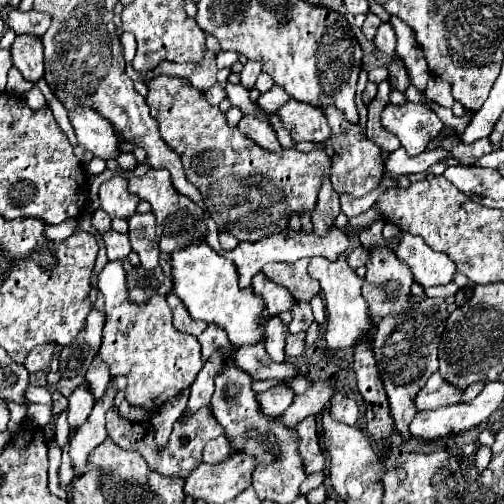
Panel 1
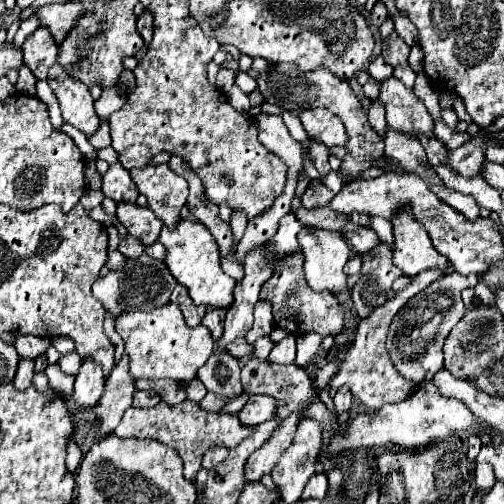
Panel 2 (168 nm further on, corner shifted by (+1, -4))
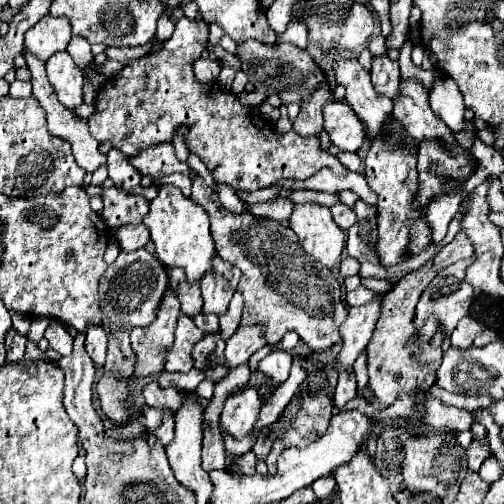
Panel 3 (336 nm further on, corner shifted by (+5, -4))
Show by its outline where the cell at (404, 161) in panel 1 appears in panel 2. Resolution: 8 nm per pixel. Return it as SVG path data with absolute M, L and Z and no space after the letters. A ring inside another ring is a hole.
M483 130L469 142L453 148L445 154L445 166L465 178L475 178L485 162L485 134Z

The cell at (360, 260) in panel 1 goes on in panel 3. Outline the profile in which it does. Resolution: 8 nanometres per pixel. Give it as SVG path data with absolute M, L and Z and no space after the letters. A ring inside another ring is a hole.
M343 256L341 264L339 264L339 274L341 274L343 278L355 276L355 274L359 274L359 268L361 268L361 264L359 264L353 256Z

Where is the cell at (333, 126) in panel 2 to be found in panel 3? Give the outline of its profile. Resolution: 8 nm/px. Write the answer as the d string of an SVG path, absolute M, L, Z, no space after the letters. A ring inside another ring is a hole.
M347 100L325 104L323 118L325 118L325 130L329 132L331 142L339 150L357 152L363 146L363 142L367 140L365 124L353 112L353 108Z

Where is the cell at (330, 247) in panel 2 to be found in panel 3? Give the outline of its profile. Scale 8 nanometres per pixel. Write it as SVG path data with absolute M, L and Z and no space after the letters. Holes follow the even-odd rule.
M317 202L295 204L289 228L299 236L301 246L323 266L333 268L341 262L345 232L333 222L329 208Z

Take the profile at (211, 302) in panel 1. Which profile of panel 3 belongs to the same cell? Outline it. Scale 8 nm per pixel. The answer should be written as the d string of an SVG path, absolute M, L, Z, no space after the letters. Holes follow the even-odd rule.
M165 184L159 188L159 194L149 202L149 212L143 216L143 224L151 230L157 258L165 266L185 268L189 280L201 280L201 276L205 276L205 272L211 268L215 244L209 230L209 216L199 204L183 196L177 186Z

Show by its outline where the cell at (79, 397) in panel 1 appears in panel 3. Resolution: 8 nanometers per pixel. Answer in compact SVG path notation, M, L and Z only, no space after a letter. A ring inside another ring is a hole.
M89 324L85 348L87 348L89 356L93 358L95 366L101 368L105 362L105 354L107 354L107 332L101 324Z

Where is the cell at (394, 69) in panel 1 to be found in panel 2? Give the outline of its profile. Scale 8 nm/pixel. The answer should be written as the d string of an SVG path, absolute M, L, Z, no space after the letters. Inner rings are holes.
M393 32L387 40L383 40L383 52L381 52L381 56L383 56L383 60L387 64L391 64L393 68L397 68L397 66L401 66L401 64L407 62L409 50L411 48L399 38L399 34Z

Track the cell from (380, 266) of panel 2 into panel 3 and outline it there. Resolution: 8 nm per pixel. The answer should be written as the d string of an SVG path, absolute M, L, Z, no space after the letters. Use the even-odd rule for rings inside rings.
M361 198L355 202L353 212L357 214L357 224L347 230L347 254L357 258L361 262L359 276L375 276L375 278L387 278L391 274L391 268L385 268L377 254L377 212L373 206L365 204Z

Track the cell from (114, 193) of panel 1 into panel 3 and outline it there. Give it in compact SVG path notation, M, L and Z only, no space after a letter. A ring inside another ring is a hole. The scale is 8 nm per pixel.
M111 148L107 154L109 162L107 162L107 170L109 170L109 178L115 182L115 188L121 190L131 190L135 186L139 186L141 182L141 174L137 172L137 168L133 168L129 164L129 156L125 156L121 150Z

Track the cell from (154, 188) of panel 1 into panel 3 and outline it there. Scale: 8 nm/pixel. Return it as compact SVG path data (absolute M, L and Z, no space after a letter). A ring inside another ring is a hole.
M161 142L141 150L137 156L131 158L131 164L143 176L149 174L153 180L169 176L171 172L189 172L189 166L175 156L175 148L171 142Z

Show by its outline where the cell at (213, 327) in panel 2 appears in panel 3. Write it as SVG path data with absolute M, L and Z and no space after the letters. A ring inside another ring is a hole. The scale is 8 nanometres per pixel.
M217 254L211 260L211 272L207 272L201 278L201 290L203 290L203 314L221 314L229 306L229 300L233 292L237 290L237 282L241 278L241 272L231 266L229 262L221 260Z

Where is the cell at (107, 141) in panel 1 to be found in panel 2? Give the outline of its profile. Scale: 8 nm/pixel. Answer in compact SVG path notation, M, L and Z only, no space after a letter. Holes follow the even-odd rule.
M59 64L49 70L47 82L59 100L63 120L81 130L87 138L95 136L101 120L93 108L89 90L83 84L77 84L77 80L69 80L69 72L59 68Z

